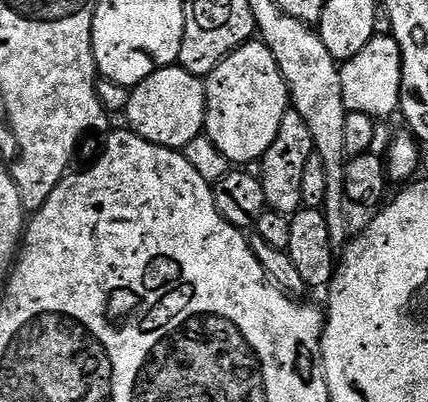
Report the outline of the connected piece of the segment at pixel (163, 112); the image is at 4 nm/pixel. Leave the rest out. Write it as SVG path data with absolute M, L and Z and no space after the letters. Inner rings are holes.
M181 66L161 68L148 74L148 78L144 78L144 82L140 82L135 88L130 89L130 101L125 112L128 114L130 123L129 131L161 148L184 150L188 146L188 142L192 142L192 138L203 135L206 126L205 83L199 77L188 74L188 70L184 70Z

